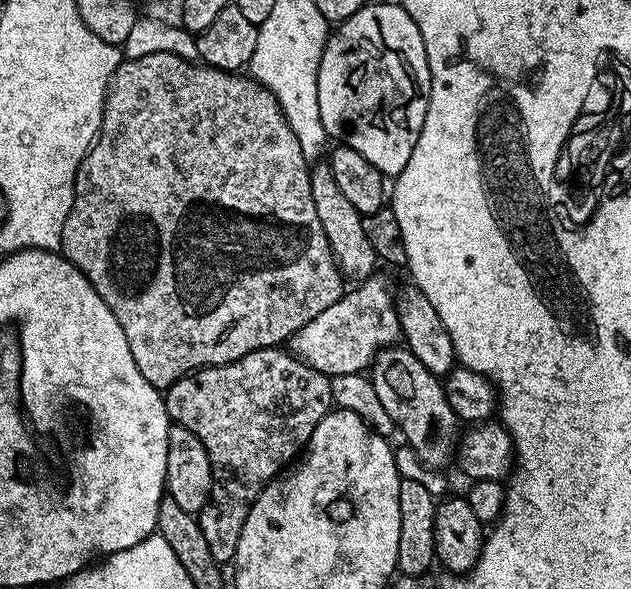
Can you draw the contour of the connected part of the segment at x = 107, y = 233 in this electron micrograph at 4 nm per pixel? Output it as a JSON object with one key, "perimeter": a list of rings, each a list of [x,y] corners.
{"perimeter":[[[158,51],[157,53],[142,55],[136,59],[124,58],[119,68],[112,73],[107,85],[104,97],[103,120],[100,123],[98,138],[92,144],[90,151],[84,157],[83,163],[80,164],[79,170],[76,173],[75,200],[63,229],[62,254],[87,276],[88,281],[95,287],[96,293],[107,302],[109,309],[116,315],[121,329],[124,330],[125,337],[128,338],[129,349],[132,350],[133,360],[136,362],[137,369],[145,377],[145,381],[149,381],[149,385],[160,389],[166,389],[166,387],[174,388],[179,380],[188,378],[194,372],[209,367],[224,367],[227,363],[236,363],[241,357],[245,357],[254,351],[278,348],[280,345],[283,345],[283,342],[290,335],[295,335],[298,331],[300,334],[308,323],[316,322],[319,315],[325,313],[325,309],[329,309],[329,305],[333,305],[337,300],[342,299],[345,294],[345,288],[343,288],[345,276],[340,271],[339,266],[335,264],[331,246],[325,237],[325,229],[321,229],[321,221],[317,217],[317,205],[313,205],[309,161],[301,149],[301,141],[297,141],[297,137],[293,133],[285,113],[279,108],[279,102],[275,100],[275,96],[253,79],[249,77],[242,79],[243,77],[239,73],[219,71],[216,67],[208,67],[190,59],[182,59],[181,56],[174,55],[172,51]]]}

